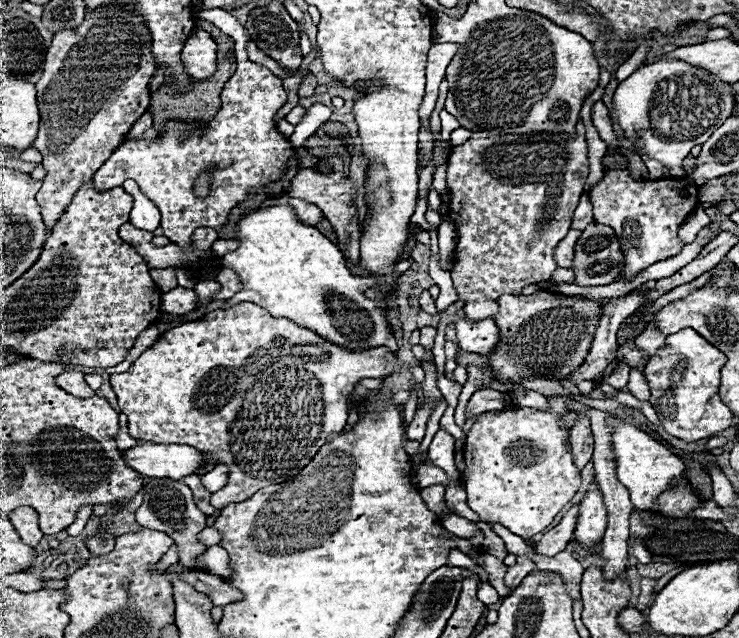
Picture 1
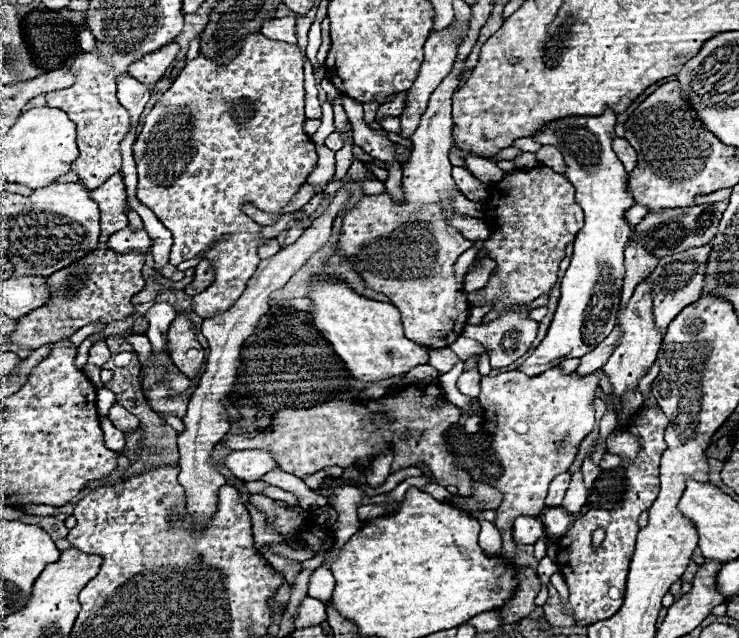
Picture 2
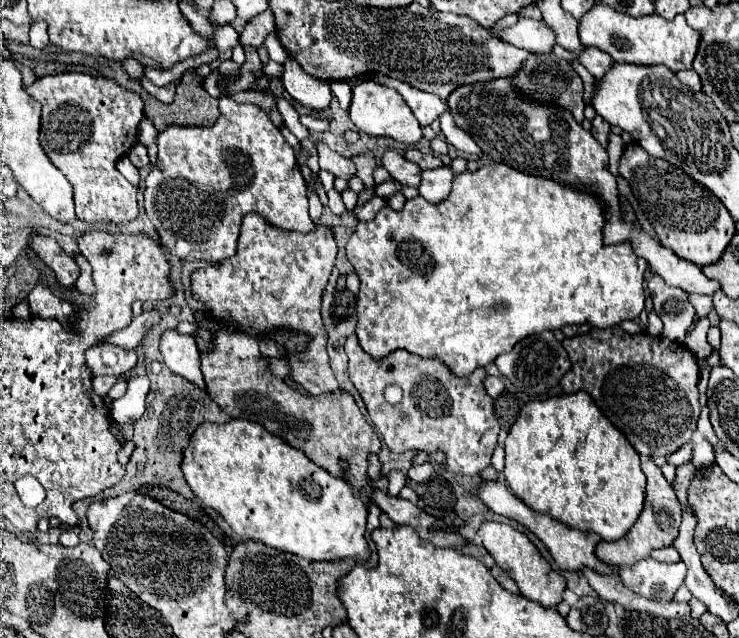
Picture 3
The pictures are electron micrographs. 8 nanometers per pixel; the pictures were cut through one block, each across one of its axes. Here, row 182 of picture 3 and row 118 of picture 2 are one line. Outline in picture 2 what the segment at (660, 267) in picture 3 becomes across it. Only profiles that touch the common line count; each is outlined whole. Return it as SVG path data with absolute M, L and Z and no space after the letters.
M606 110L600 116L570 116L554 120L534 136L536 142L560 146L560 152L564 152L564 176L576 188L576 202L582 206L586 222L576 234L572 262L562 278L562 296L548 334L532 356L518 368L528 376L542 374L566 358L582 358L616 326L624 282L624 248L632 236L632 226L624 214L634 206L634 202L632 194L628 194L628 172L612 150L614 126L616 114Z

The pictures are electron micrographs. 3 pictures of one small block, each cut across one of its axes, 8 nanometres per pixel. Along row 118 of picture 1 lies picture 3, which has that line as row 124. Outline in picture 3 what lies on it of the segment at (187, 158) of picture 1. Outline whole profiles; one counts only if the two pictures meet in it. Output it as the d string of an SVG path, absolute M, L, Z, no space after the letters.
M224 96L220 98L220 118L216 120L216 124L212 126L168 126L164 132L158 134L158 162L152 166L150 174L146 176L144 184L146 184L146 190L144 190L144 204L146 204L146 214L148 218L152 220L158 236L160 236L160 242L162 246L172 254L172 256L178 256L180 260L206 260L206 262L220 262L220 260L226 260L226 258L232 258L236 254L236 244L238 244L238 236L240 236L240 224L242 224L242 218L250 212L254 214L260 214L264 220L268 220L268 224L272 224L274 228L280 228L282 232L312 232L314 228L314 222L310 220L308 216L308 198L306 198L306 182L302 178L302 172L298 168L298 162L296 162L296 156L294 156L294 150L292 146L284 140L284 136L280 134L280 130L272 124L270 116L262 110L262 108L256 108L254 104L238 104L234 102L232 98Z

